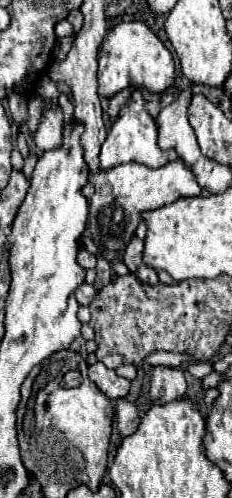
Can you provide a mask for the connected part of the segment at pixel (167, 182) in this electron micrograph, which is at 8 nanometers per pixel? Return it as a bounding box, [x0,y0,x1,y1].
[89,160,201,252]

